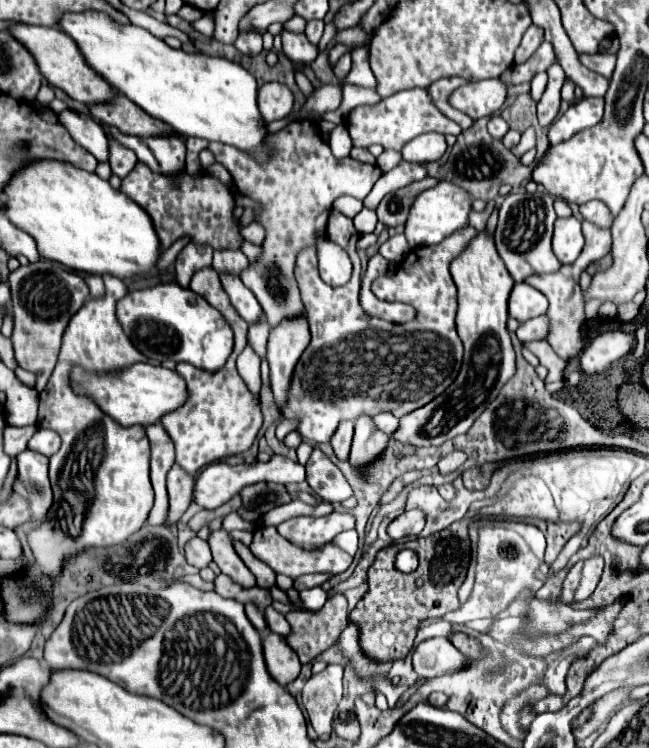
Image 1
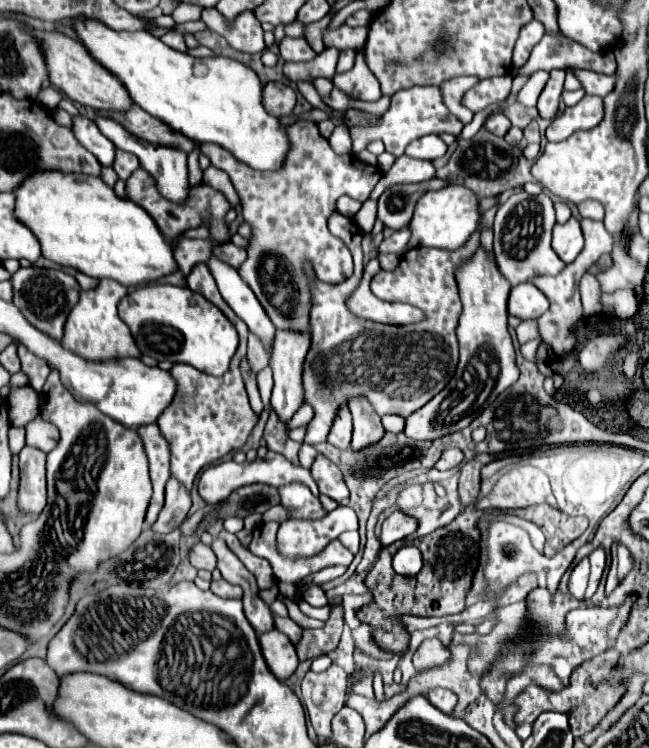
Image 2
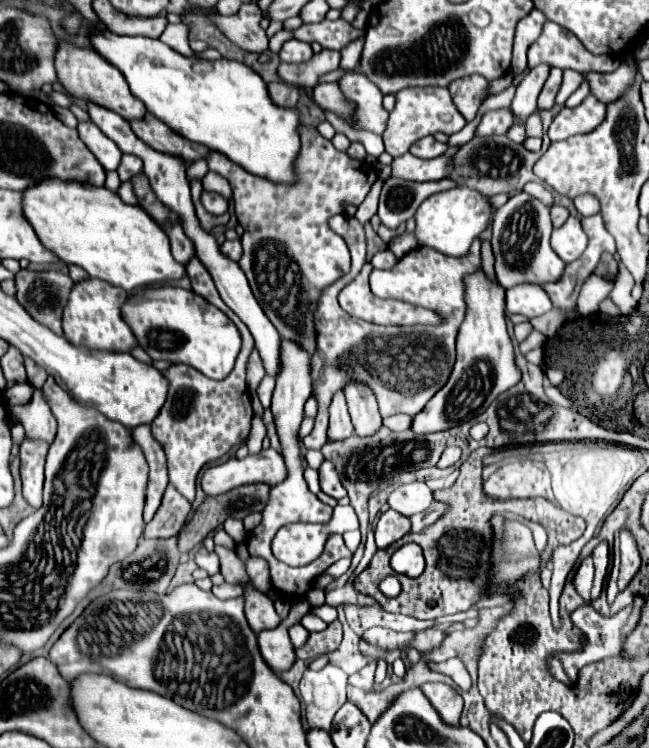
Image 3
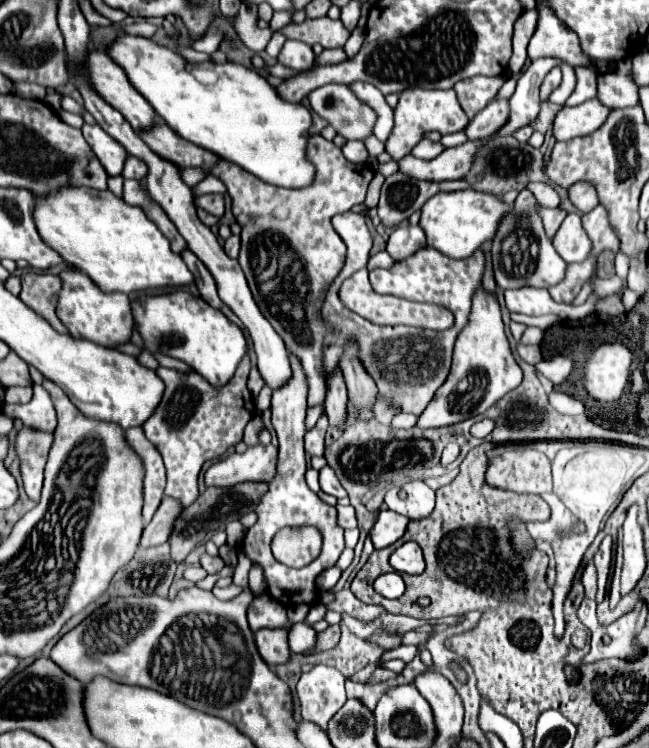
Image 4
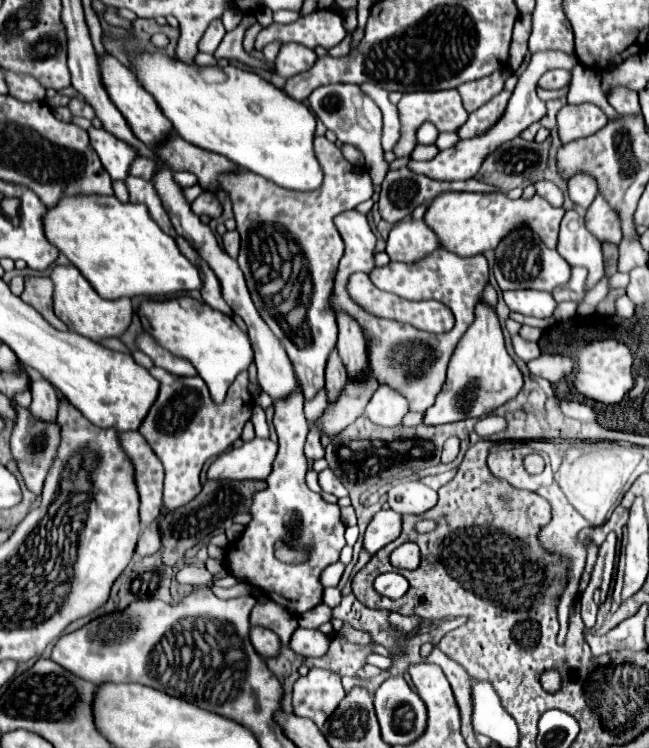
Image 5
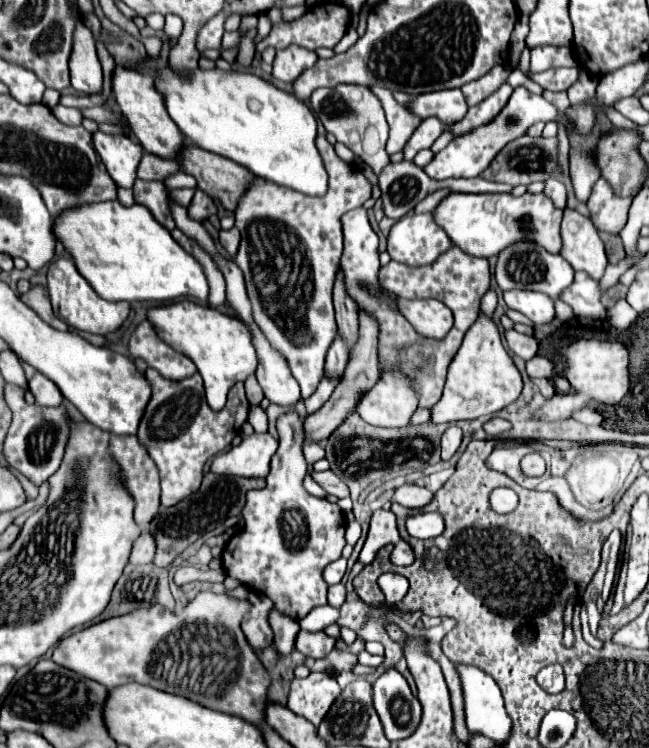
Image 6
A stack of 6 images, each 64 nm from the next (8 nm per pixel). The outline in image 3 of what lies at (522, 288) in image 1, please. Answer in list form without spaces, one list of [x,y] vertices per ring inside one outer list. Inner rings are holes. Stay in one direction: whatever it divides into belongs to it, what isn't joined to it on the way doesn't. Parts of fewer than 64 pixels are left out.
[[[520,284],[506,290],[506,310],[526,318],[542,316],[552,308],[548,294],[536,284]]]

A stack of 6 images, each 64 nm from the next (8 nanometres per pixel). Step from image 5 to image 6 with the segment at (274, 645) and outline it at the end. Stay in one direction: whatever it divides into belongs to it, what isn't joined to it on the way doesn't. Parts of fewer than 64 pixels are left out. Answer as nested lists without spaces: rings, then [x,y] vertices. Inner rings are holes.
[[[250,592],[248,600],[252,602],[252,610],[242,624],[242,630],[254,650],[264,650],[264,648],[272,646],[272,642],[274,642],[272,628],[266,622],[268,612],[270,612],[270,608],[274,608],[274,604],[272,604],[272,600],[268,600],[268,596],[264,596],[260,592]]]

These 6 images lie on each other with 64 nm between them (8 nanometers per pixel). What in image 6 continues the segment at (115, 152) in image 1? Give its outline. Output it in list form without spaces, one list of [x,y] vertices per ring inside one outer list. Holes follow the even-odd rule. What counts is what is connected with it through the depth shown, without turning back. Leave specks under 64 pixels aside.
[[[144,152],[142,160],[138,164],[136,176],[142,178],[142,180],[160,180],[160,182],[164,182],[174,172],[178,172],[178,164],[174,160],[152,156],[152,154]]]

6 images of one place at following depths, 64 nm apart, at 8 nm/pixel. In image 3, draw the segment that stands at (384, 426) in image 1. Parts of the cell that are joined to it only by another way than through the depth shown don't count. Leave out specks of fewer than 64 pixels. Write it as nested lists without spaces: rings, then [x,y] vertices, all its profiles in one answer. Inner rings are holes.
[[[394,414],[394,416],[388,416],[384,418],[384,426],[394,430],[394,432],[400,432],[400,430],[408,430],[410,428],[410,416],[404,416],[404,414]]]

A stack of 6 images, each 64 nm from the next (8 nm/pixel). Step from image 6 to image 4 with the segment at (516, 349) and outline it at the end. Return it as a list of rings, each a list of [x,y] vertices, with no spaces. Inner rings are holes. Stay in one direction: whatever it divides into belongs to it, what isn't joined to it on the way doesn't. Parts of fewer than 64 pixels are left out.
[[[518,344],[518,354],[528,364],[538,364],[542,360],[540,346],[522,346],[522,344]]]

